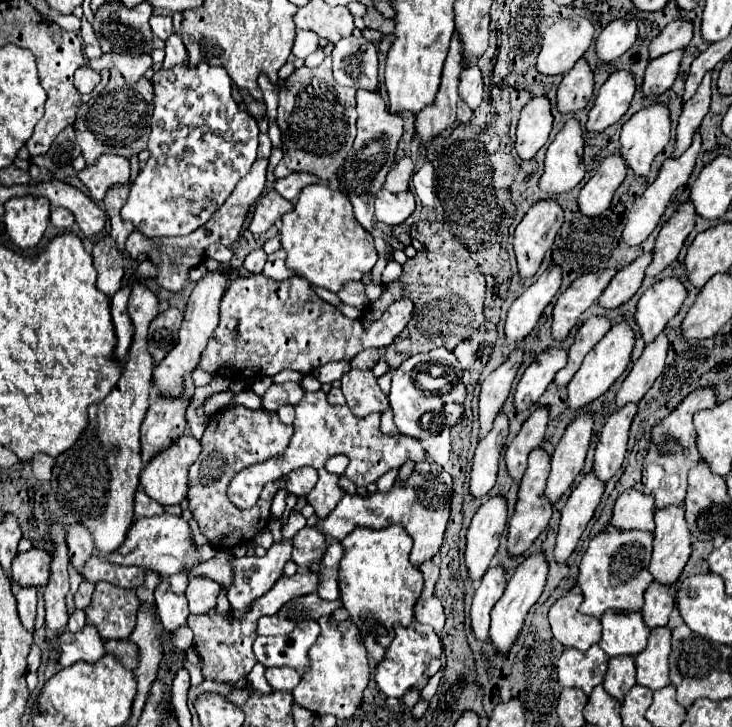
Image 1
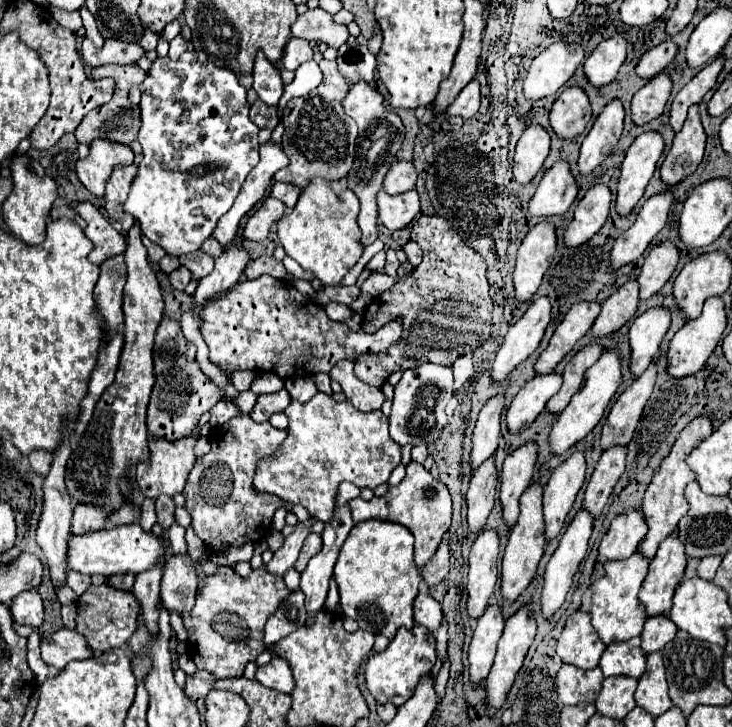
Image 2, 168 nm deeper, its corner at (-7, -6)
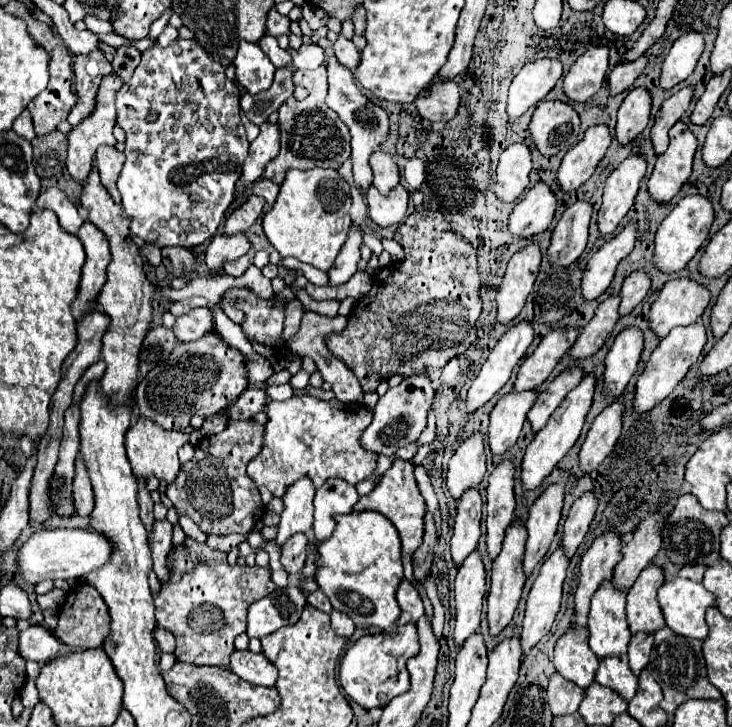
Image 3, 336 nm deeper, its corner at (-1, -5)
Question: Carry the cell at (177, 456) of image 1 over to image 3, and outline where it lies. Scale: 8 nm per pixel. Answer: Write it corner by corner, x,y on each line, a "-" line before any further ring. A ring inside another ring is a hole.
135,418
133,426
127,430
127,436
125,436
125,448
127,448
127,458
129,458
129,464
133,468
133,474
137,478
159,478
167,484
173,484
177,474
179,474
179,468
181,468
181,462
177,458
177,450
189,442
189,434
187,432
177,432
177,430
163,430
159,426
155,426
151,420
147,418

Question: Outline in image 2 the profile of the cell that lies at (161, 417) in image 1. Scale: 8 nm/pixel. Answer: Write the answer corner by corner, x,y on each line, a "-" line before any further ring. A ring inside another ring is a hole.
185,361
179,367
169,369
167,373
157,375
153,391
151,391
151,399
149,399
149,407
147,407
147,427
149,433
161,439
169,439
169,441
177,441
183,437
189,437
193,433
193,429
197,427
199,417
209,411
215,403
219,403
221,399
225,399
225,391
221,387
217,387
199,367
197,361

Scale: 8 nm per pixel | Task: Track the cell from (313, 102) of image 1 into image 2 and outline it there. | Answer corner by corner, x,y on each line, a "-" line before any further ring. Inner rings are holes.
321,59
319,67
323,71
323,81
317,89
313,89
305,97
291,99
283,109
283,151
289,157
289,165
275,173
275,181
293,183
293,185
307,185
309,179
321,177
321,179
343,179
355,159
357,149
357,125
355,121
345,115
341,107
341,97
347,95
349,85
345,77
341,77
337,63

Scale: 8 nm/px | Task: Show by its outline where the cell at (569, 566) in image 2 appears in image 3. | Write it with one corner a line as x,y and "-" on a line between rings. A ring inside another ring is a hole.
559,546
541,566
539,576
535,578
529,598
527,598
527,610
525,610
525,620
523,620
523,632
521,632
521,646
523,646
523,654
527,654
553,626
555,616
559,612
561,606
561,586
565,580
565,572
569,566
569,558
563,552
563,546

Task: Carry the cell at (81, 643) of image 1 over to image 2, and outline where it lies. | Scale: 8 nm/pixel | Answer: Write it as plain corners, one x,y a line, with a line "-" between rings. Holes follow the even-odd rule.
63,627
41,639
41,659
57,669
63,669
73,659
87,657
91,657
91,649
87,647
85,637
75,629

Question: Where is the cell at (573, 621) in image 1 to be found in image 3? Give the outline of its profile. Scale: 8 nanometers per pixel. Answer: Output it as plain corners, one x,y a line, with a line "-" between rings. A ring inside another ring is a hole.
571,626
557,642
555,642
555,668
557,672
587,688
595,680
595,672
599,666
599,658
591,652
587,644
587,628

